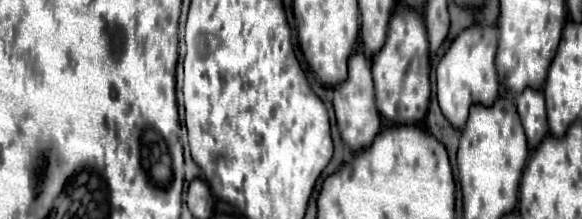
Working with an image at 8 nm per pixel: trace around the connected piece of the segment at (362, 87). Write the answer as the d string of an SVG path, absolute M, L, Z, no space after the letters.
M356 52L352 58L350 58L350 64L348 64L348 78L338 84L333 89L332 104L334 112L336 112L336 124L338 124L338 132L340 132L340 138L346 146L350 146L352 152L362 152L366 150L376 134L380 132L380 126L382 126L382 118L376 110L376 104L374 104L374 88L372 88L372 76L370 76L370 62L366 60L366 56L362 52Z

